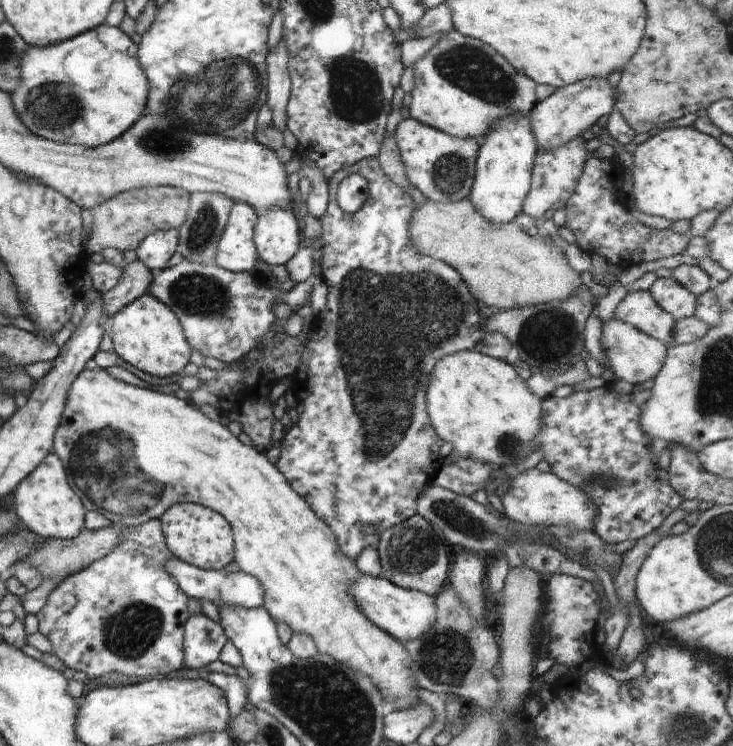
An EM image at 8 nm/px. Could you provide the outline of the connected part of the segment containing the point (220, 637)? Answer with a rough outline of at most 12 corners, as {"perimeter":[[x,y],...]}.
{"perimeter":[[189,614],[184,627],[186,666],[200,670],[226,644],[221,624]]}

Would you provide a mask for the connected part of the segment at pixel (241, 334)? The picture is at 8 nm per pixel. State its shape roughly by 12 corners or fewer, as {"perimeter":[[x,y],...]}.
{"perimeter":[[184,259],[148,294],[192,350],[232,364],[272,330],[276,302],[310,306],[251,273]]}

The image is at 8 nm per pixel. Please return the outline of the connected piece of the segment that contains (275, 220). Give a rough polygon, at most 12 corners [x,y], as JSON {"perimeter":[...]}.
{"perimeter":[[296,211],[258,215],[260,260],[285,265],[302,244]]}

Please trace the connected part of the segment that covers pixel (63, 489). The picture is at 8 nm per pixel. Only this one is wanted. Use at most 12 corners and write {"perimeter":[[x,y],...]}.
{"perimeter":[[52,452],[14,492],[43,538],[71,539],[86,509]]}

